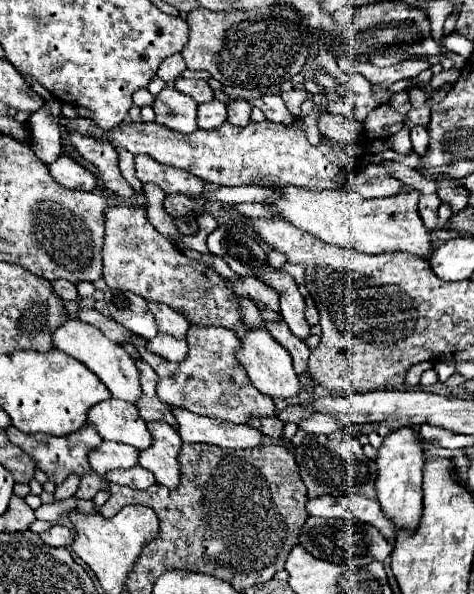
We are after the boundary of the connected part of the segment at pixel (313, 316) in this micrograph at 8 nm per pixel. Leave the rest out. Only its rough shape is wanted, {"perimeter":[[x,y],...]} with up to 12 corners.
{"perimeter":[[299,286],[305,298],[305,318],[311,326],[319,324],[319,312],[307,288]]}

